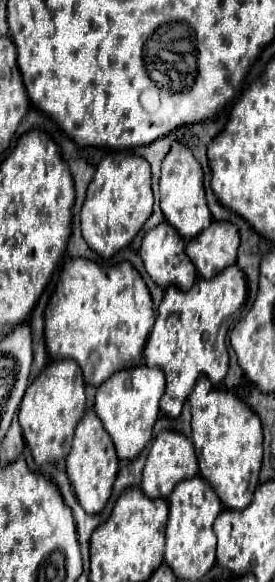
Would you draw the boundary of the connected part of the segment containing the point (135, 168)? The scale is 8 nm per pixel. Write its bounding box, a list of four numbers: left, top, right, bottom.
[80,153,152,259]

